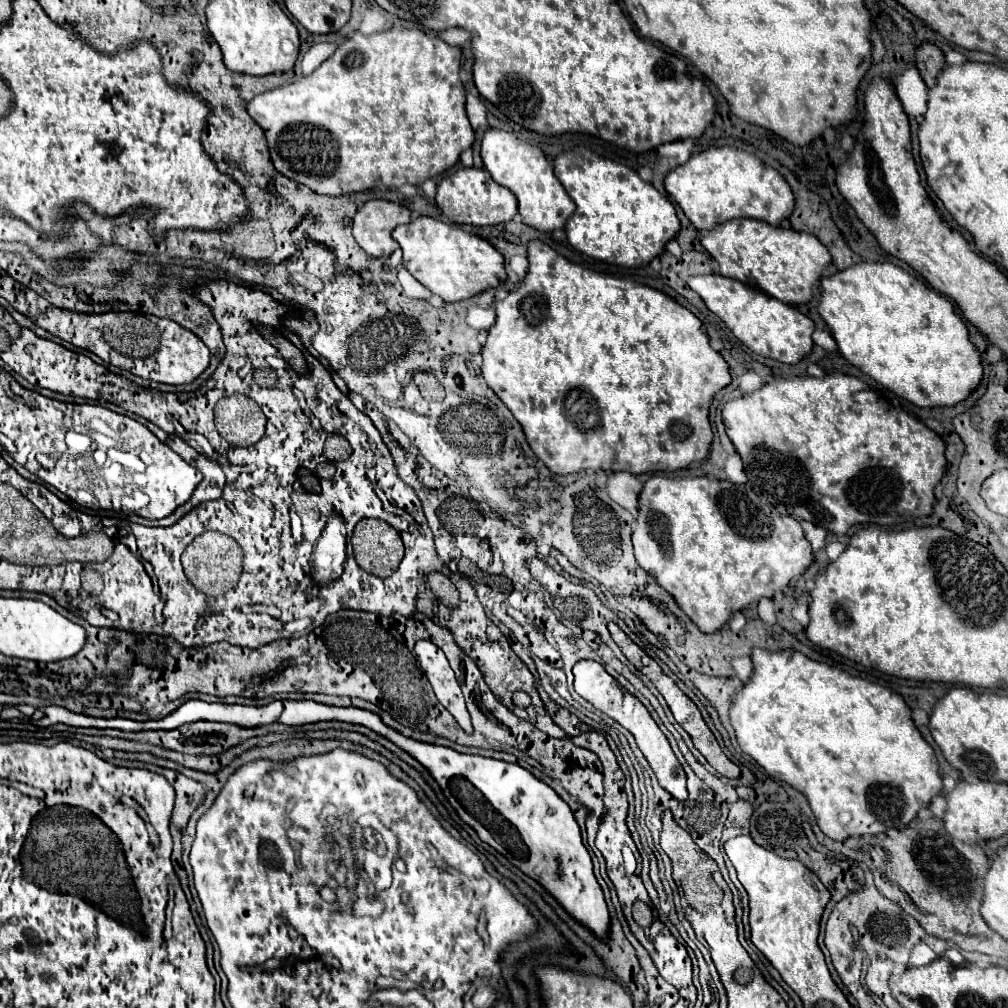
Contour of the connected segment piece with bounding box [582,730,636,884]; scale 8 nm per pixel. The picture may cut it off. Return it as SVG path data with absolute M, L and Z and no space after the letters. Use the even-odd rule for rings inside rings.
M586 732L582 734L584 742L582 746L592 750L600 762L604 764L604 806L606 806L606 814L604 814L604 820L600 824L600 830L598 830L598 836L596 836L596 846L598 850L602 852L602 856L606 858L606 870L608 870L608 878L614 882L614 884L624 884L624 880L628 880L628 874L624 872L624 862L622 862L622 846L630 846L634 852L636 852L636 846L634 846L634 840L628 832L628 826L626 826L626 814L628 814L628 798L626 798L626 792L624 792L624 772L620 770L618 762L616 762L616 756L614 752L610 750L604 734L600 732Z

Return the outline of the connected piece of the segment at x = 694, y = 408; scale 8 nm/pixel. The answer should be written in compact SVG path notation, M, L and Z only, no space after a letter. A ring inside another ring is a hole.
M532 240L528 244L528 260L530 270L520 284L520 288L512 294L508 294L506 300L496 302L496 324L488 332L488 340L482 348L482 376L486 384L494 390L494 394L508 406L512 416L520 422L526 442L530 444L532 452L546 464L546 468L552 474L568 476L582 470L612 470L612 472L632 472L632 474L646 474L646 472L674 472L690 466L692 462L702 462L712 446L712 426L708 420L710 404L716 392L726 388L732 378L728 372L726 360L712 350L708 342L708 334L702 332L702 322L684 306L680 306L670 296L642 286L634 280L622 280L608 274L600 274L594 270L588 270L584 266L568 262L564 256L560 256L550 246Z

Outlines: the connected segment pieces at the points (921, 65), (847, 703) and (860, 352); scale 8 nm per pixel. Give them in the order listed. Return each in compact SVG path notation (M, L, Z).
M924 44L916 52L916 66L918 66L920 76L926 82L926 86L932 88L936 84L938 74L946 66L946 60L944 60L944 54L940 52L940 48L936 48L934 44Z
M754 648L752 662L754 662L754 676L742 688L742 692L736 696L736 702L732 704L732 710L730 710L730 720L732 720L732 726L736 730L738 744L774 780L782 780L782 782L790 784L792 788L796 788L798 792L802 792L808 798L810 808L812 808L812 812L816 816L816 822L818 822L820 830L828 838L846 840L850 836L880 834L880 832L888 832L890 828L906 826L908 822L912 822L916 818L916 814L922 808L930 806L934 796L942 794L942 776L940 776L940 770L938 770L938 760L934 756L934 750L930 748L930 744L922 738L922 734L914 726L912 716L910 716L910 708L906 706L906 702L904 702L904 698L900 694L896 694L892 689L886 688L886 686L879 683L868 682L864 678L850 676L850 674L846 674L846 672L834 668L834 666L828 666L828 664L822 664L822 662L814 662L814 660L806 658L804 654L800 654L800 652L766 652L766 650Z
M860 262L836 276L822 278L818 312L830 326L842 356L850 364L918 408L956 406L964 402L982 380L984 368L980 350L968 340L968 330L954 312L952 302L900 266L888 262Z

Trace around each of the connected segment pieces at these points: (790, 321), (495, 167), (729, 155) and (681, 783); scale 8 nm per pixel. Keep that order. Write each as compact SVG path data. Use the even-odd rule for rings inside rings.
M708 274L708 276L694 276L688 280L690 288L698 292L716 316L722 318L722 322L732 330L732 334L746 344L752 352L786 362L786 364L798 364L814 346L812 342L812 332L814 332L814 322L804 316L798 308L788 306L778 302L776 298L744 284L736 282L732 278L720 276L720 274Z
M488 128L482 140L482 160L484 168L492 174L494 182L512 190L514 196L518 198L518 212L524 224L540 232L554 232L558 228L564 230L576 206L572 204L570 196L564 192L562 184L556 180L552 164L546 160L540 148L520 142L510 132Z
M724 146L724 148L710 148L700 154L694 154L686 164L672 170L666 176L664 184L666 184L668 194L678 202L678 206L684 210L688 220L700 232L710 232L718 224L724 224L724 222L736 220L736 218L754 218L754 220L762 220L772 226L780 226L794 212L794 196L792 196L792 190L788 188L788 184L784 184L784 178L774 168L766 166L754 154L748 154L738 148Z
M580 660L576 666L574 666L574 690L584 698L588 700L596 710L608 714L610 718L614 718L618 724L622 724L634 738L636 738L636 744L638 748L642 750L642 754L646 756L648 764L652 766L660 786L664 790L668 790L676 800L686 800L688 798L688 790L686 790L686 774L682 770L682 764L678 762L678 758L674 756L672 748L670 748L670 742L666 740L664 732L658 728L658 724L654 722L654 718L650 716L650 712L646 710L646 706L636 698L632 696L626 688L622 688L618 684L618 680L614 680L600 662L594 662L594 660Z

